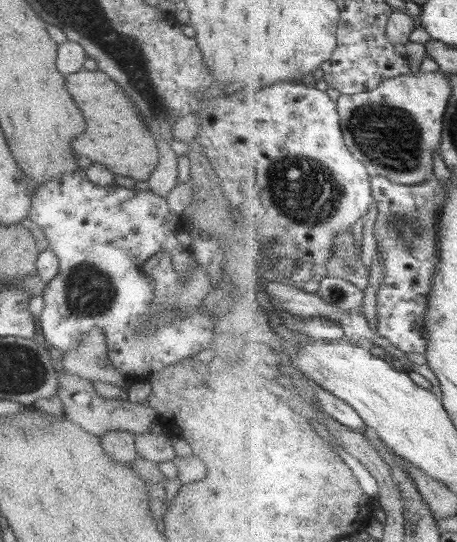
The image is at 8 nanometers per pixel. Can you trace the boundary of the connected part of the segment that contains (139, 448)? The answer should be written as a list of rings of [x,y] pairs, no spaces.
[[[148,432],[136,434],[133,438],[138,457],[156,463],[165,463],[175,457],[172,448],[173,437],[168,433],[153,434]]]

